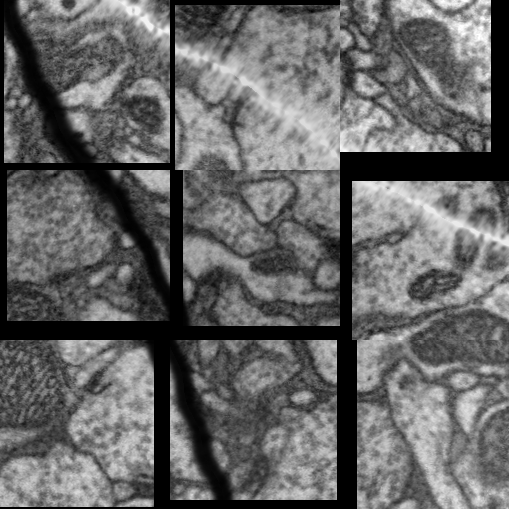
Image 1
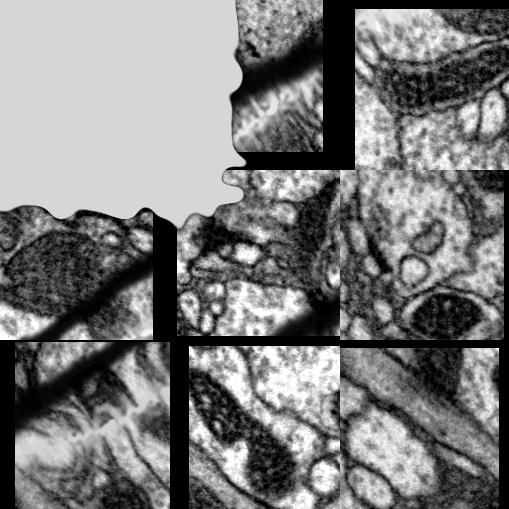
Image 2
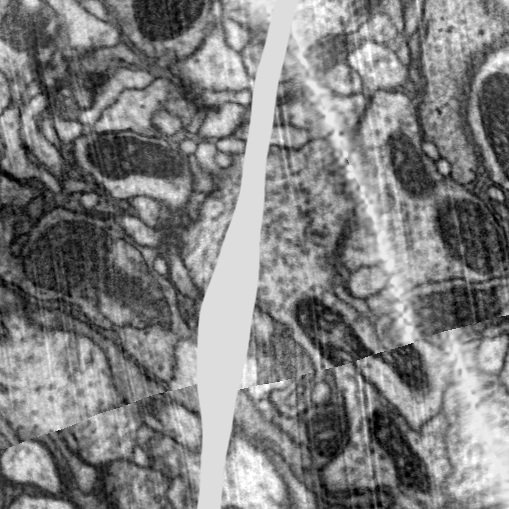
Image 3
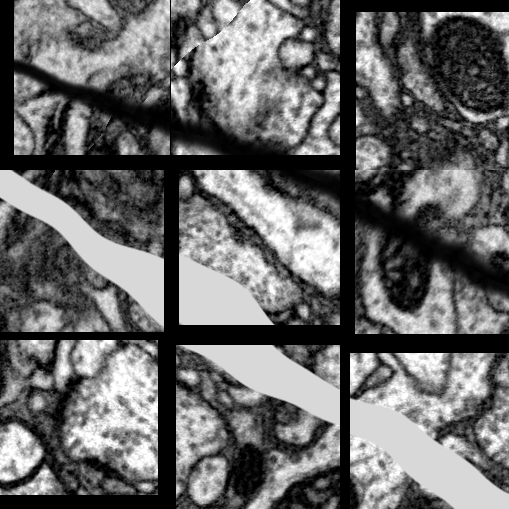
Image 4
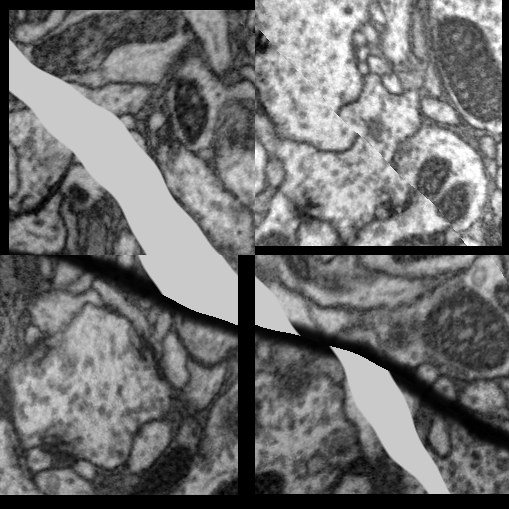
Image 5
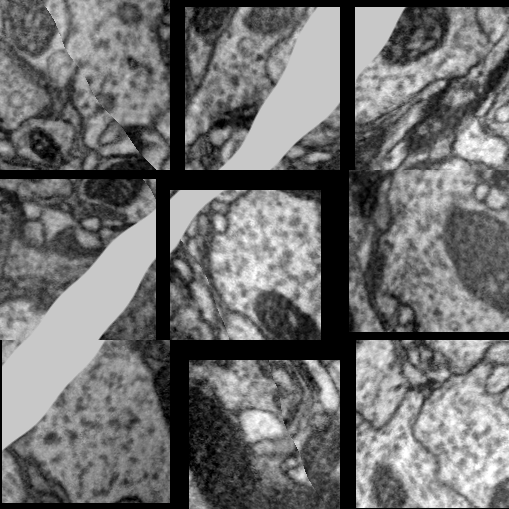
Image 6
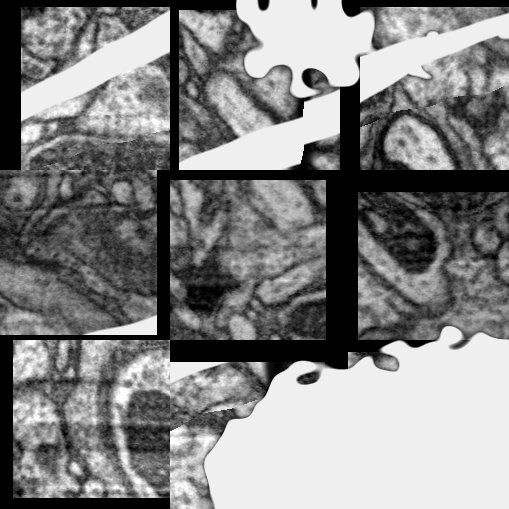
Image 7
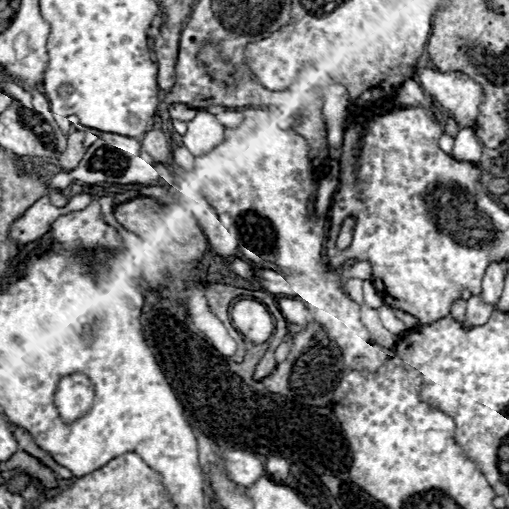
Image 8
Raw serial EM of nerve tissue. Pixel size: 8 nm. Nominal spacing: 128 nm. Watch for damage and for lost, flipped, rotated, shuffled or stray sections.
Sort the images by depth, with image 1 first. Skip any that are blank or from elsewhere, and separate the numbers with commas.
1, 5, 4, 7, 3, 2, 6, 8

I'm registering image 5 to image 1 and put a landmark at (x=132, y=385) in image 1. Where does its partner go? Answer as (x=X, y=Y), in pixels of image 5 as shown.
(x=69, y=342)

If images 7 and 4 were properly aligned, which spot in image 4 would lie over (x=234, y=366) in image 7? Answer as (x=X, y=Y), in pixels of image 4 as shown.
(x=231, y=230)

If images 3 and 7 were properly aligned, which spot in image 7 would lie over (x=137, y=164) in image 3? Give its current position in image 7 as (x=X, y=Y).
(x=315, y=317)

